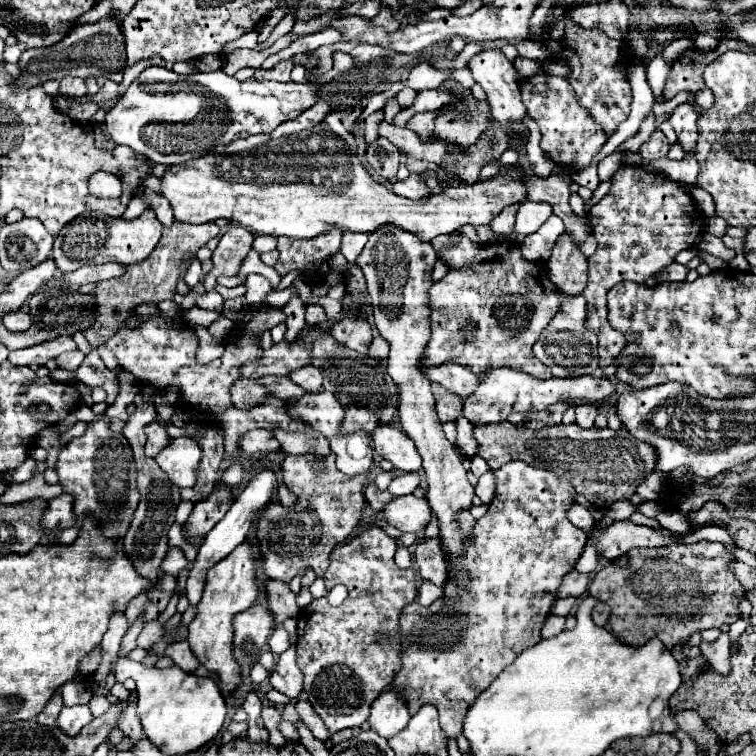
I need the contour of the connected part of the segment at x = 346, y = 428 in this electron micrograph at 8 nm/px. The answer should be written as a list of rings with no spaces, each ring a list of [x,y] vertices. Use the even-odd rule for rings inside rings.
[[[347,405],[345,407],[345,417],[341,421],[341,433],[355,433],[355,431],[365,431],[371,433],[379,425],[379,417],[369,411],[367,407],[359,405]]]

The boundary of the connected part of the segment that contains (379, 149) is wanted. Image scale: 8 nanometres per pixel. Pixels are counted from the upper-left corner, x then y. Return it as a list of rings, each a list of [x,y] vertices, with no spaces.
[[[379,137],[365,153],[365,163],[377,177],[393,179],[401,165],[401,153],[393,143]]]

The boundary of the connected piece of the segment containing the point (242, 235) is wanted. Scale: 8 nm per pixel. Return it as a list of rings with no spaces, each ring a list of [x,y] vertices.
[[[237,225],[231,227],[219,241],[217,249],[213,251],[213,271],[211,277],[213,279],[205,279],[205,289],[213,289],[215,287],[215,277],[217,275],[237,275],[241,269],[243,259],[247,257],[249,249],[253,243],[253,235]]]

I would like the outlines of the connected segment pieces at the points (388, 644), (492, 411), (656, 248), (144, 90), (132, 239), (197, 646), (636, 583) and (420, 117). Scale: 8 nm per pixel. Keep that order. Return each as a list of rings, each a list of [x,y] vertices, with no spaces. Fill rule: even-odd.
[[[365,527],[359,537],[349,543],[343,543],[333,549],[331,563],[325,571],[325,587],[333,589],[337,583],[343,583],[349,591],[349,597],[339,607],[331,607],[323,597],[307,605],[297,619],[297,667],[305,675],[305,697],[325,721],[331,733],[337,733],[347,727],[359,727],[369,717],[371,703],[393,683],[393,677],[401,669],[401,641],[399,641],[399,617],[403,607],[417,599],[415,573],[411,569],[397,567],[393,555],[397,551],[395,541],[385,535],[379,527]]]
[[[503,367],[501,371],[489,371],[489,375],[485,375],[477,387],[477,391],[473,395],[469,395],[469,399],[465,399],[465,419],[475,425],[475,427],[483,427],[489,423],[501,423],[505,421],[511,413],[527,413],[527,411],[541,411],[547,409],[553,403],[559,401],[573,401],[573,399],[581,399],[587,403],[607,403],[613,395],[613,385],[609,379],[603,377],[591,377],[591,375],[583,375],[583,377],[565,377],[565,379],[533,379],[531,375],[525,375],[521,371],[511,371],[507,367]]]
[[[623,165],[613,175],[613,185],[609,193],[599,199],[587,213],[591,233],[597,239],[597,251],[589,257],[589,283],[583,291],[583,297],[587,299],[587,329],[597,335],[597,349],[599,349],[599,367],[607,367],[613,363],[613,359],[619,355],[621,347],[625,345],[625,339],[609,327],[607,321],[607,293],[613,285],[621,281],[635,281],[645,283],[649,277],[653,277],[663,267],[671,265],[675,255],[683,249],[691,249],[695,245],[695,239],[699,233],[703,233],[705,221],[699,217],[697,207],[693,205],[693,199],[687,191],[683,191],[675,181],[663,175],[655,175],[649,171],[643,171],[643,167],[629,167]]]
[[[149,67],[145,69],[123,93],[121,101],[107,113],[105,129],[111,139],[119,145],[129,145],[137,153],[147,155],[153,163],[161,165],[177,165],[207,155],[217,145],[229,145],[239,133],[271,133],[283,121],[299,117],[305,109],[313,107],[321,93],[329,93],[319,89],[319,81],[307,79],[305,83],[279,83],[265,79],[247,79],[237,81],[229,77],[223,69],[211,73],[195,73],[195,75],[177,75],[165,67]]]
[[[147,209],[141,217],[137,219],[113,219],[97,211],[87,211],[73,219],[73,223],[67,223],[55,237],[53,243],[53,261],[61,273],[71,273],[77,271],[79,267],[85,265],[95,265],[95,263],[123,263],[123,265],[133,265],[141,263],[149,257],[149,253],[157,247],[161,239],[163,225],[157,221],[155,211]]]
[[[247,543],[237,547],[233,555],[221,559],[221,563],[215,563],[215,567],[207,571],[207,583],[197,615],[187,627],[189,629],[187,641],[191,645],[191,651],[205,669],[209,669],[219,677],[217,685],[225,697],[229,697],[241,683],[241,667],[233,657],[233,615],[249,609],[255,603],[259,595],[257,567],[259,561],[253,559],[251,547]]]
[[[697,541],[697,543],[691,543],[691,545],[673,545],[673,547],[659,547],[659,549],[633,549],[633,551],[629,551],[629,567],[621,567],[621,565],[609,563],[609,565],[605,565],[603,569],[599,569],[599,571],[593,575],[591,585],[589,585],[589,595],[593,595],[593,597],[605,601],[605,603],[613,609],[613,615],[611,615],[611,619],[609,619],[609,627],[611,627],[615,633],[623,635],[629,645],[641,647],[641,645],[645,645],[649,639],[657,637],[667,649],[673,649],[673,647],[679,645],[679,643],[685,645],[685,643],[691,639],[691,635],[697,633],[697,631],[705,631],[705,629],[711,629],[711,627],[717,627],[717,629],[719,629],[719,627],[723,627],[723,625],[731,625],[733,621],[741,619],[739,603],[741,603],[741,599],[745,597],[745,591],[743,591],[743,585],[735,579],[733,571],[729,569],[729,563],[731,563],[733,559],[735,559],[733,551],[729,551],[723,543],[711,543],[711,541]],[[665,549],[673,549],[673,559],[663,557],[663,555],[665,555],[665,553],[663,553]]]
[[[439,111],[415,113],[415,115],[407,121],[407,129],[415,131],[423,143],[439,141],[439,139],[435,137],[435,127],[433,127],[433,121],[435,121],[435,117],[437,117],[437,115],[439,115]]]

